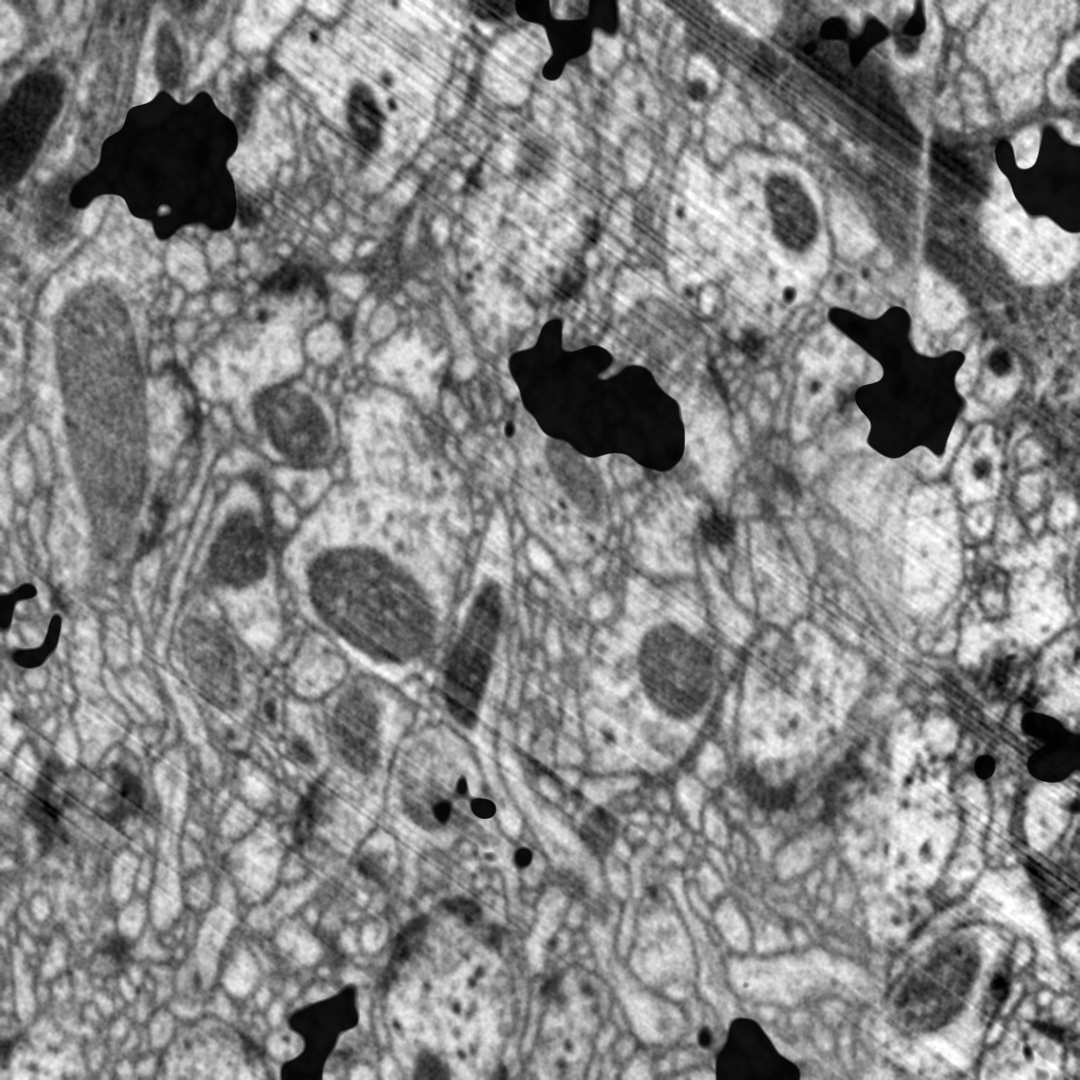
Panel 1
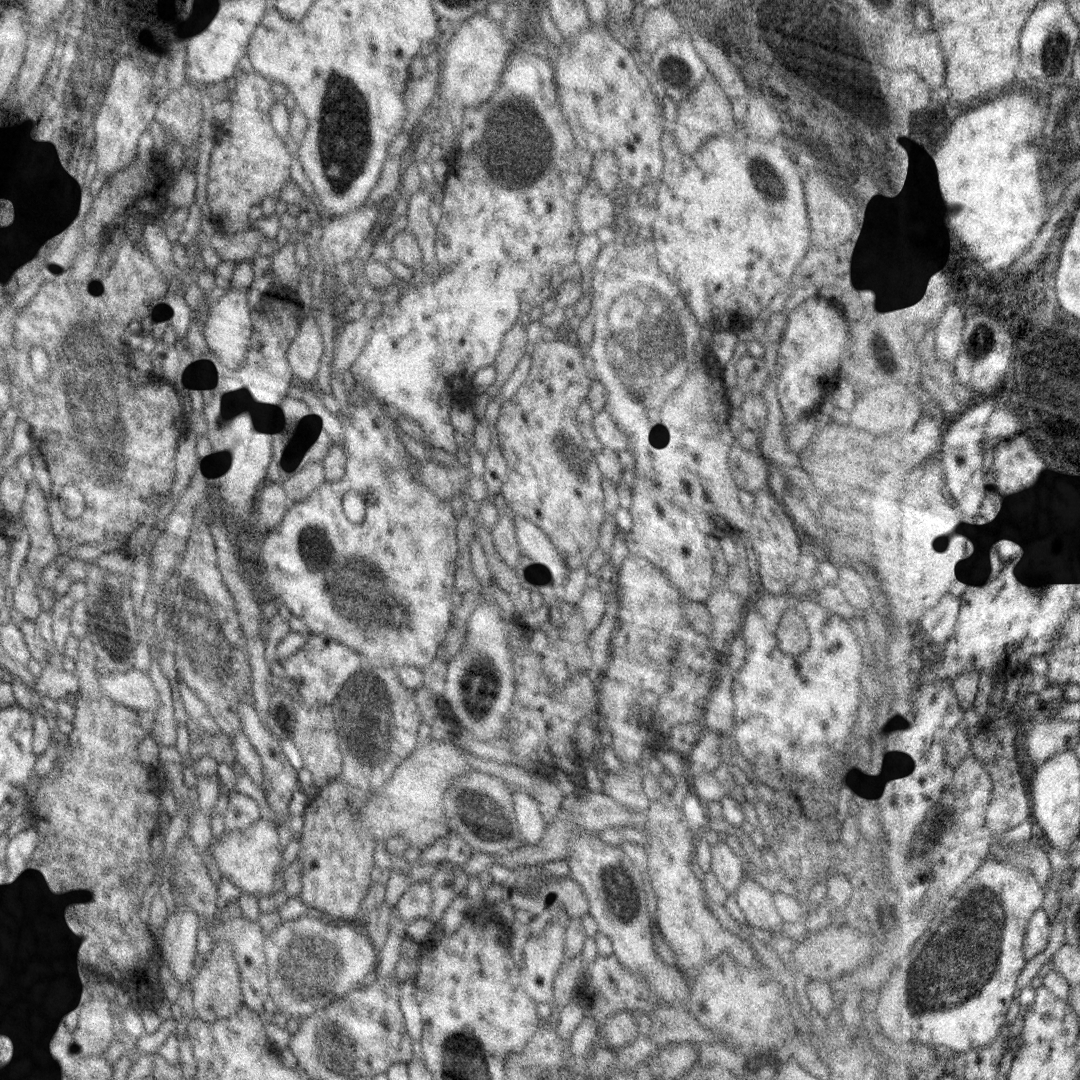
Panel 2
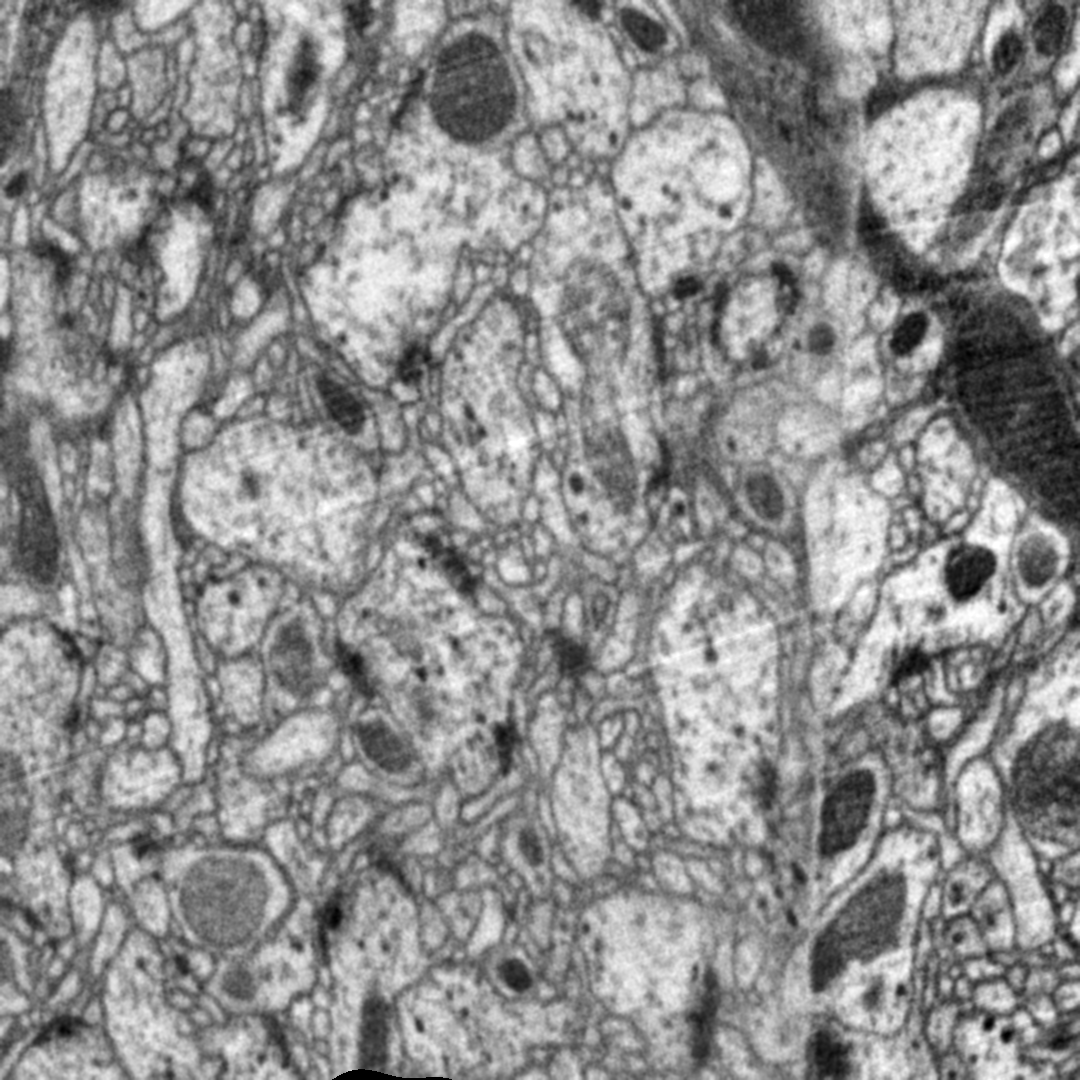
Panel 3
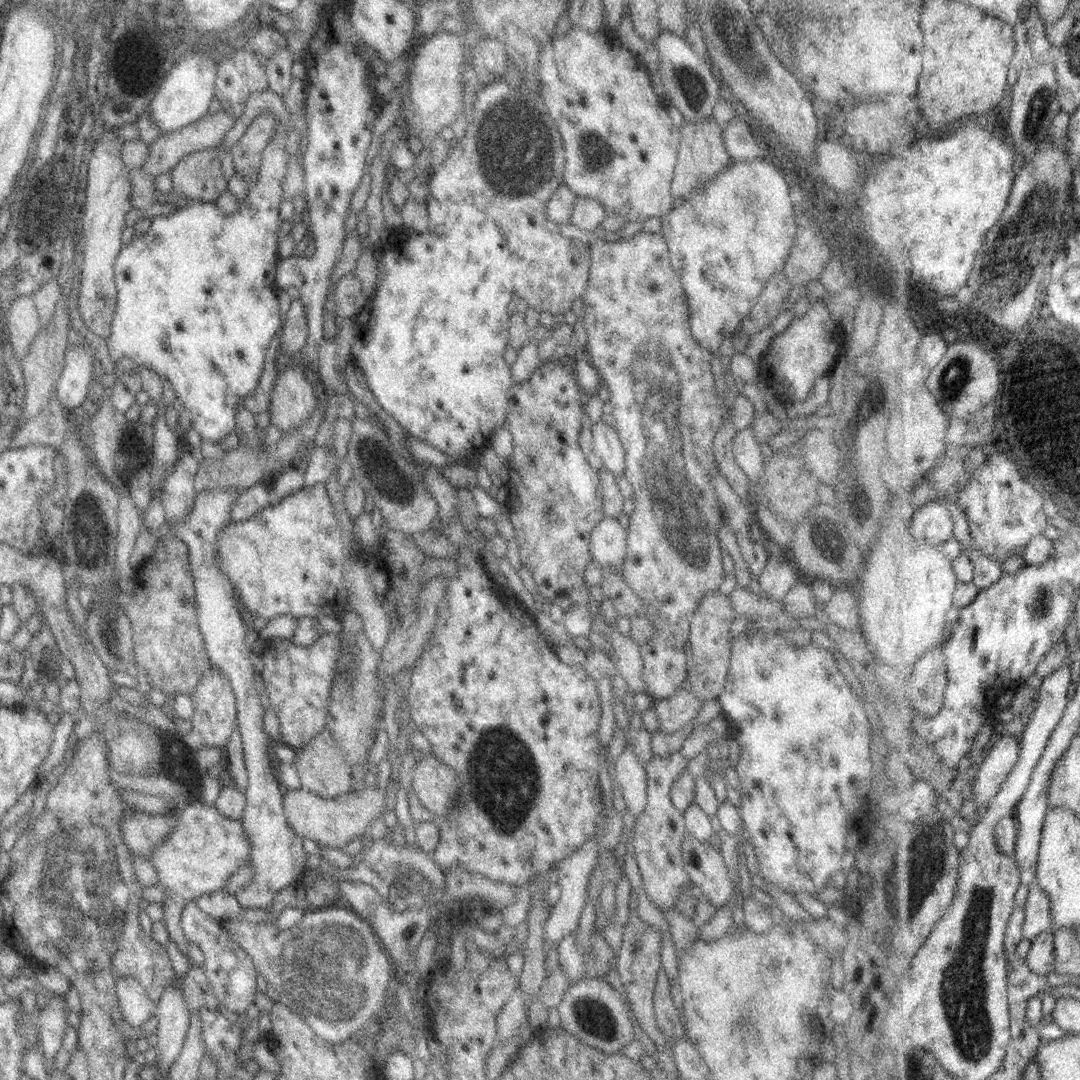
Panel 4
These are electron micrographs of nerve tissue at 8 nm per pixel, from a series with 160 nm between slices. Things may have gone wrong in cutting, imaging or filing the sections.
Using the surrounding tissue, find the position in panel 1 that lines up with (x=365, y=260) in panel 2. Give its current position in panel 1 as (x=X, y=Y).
(x=380, y=265)

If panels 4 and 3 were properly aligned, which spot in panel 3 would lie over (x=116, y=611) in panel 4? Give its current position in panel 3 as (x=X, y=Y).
(x=46, y=530)

